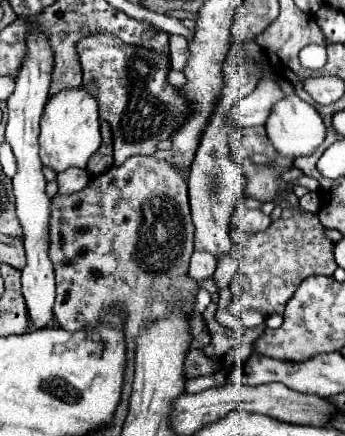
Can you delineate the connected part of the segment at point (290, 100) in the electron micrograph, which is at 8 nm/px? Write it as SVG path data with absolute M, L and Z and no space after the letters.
M288 95L280 103L276 103L276 107L272 109L272 115L268 117L266 131L268 131L268 139L272 141L272 147L290 161L310 155L316 149L316 145L322 145L322 141L326 137L326 125L324 125L324 119L320 117L320 113L296 95Z

